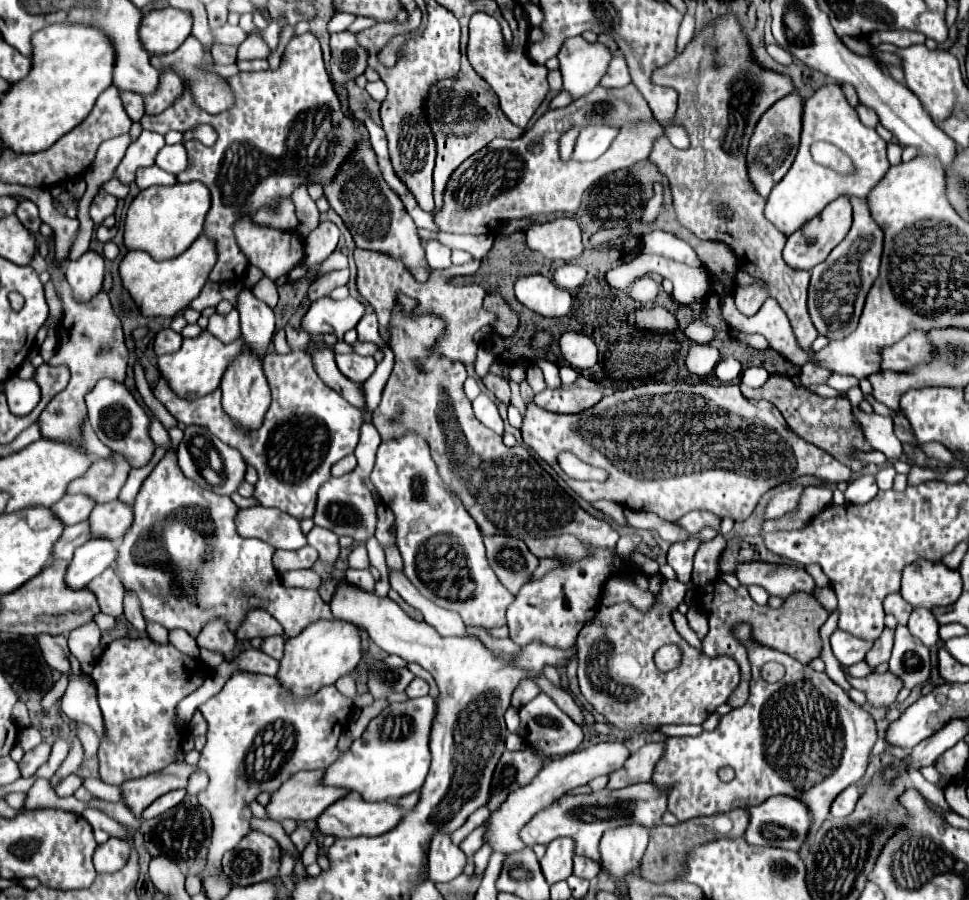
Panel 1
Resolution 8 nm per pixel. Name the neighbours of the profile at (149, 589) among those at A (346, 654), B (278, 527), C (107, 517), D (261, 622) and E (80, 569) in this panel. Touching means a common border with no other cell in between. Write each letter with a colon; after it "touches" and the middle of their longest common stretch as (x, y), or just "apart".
A: touches (310, 624)
B: touches (251, 537)
C: touches (130, 525)
D: touches (266, 612)
E: touches (116, 555)

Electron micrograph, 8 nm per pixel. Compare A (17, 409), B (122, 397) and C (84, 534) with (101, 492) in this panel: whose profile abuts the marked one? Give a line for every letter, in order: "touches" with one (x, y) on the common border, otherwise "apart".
A: apart
B: touches (124, 456)
C: apart

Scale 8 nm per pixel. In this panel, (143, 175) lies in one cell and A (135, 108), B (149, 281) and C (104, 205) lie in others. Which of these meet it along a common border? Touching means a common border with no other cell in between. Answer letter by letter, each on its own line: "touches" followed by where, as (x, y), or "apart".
A: apart
B: apart
C: apart

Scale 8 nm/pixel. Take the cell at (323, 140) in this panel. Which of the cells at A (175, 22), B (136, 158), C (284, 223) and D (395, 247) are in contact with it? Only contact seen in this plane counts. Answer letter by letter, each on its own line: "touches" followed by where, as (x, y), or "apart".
A: apart
B: touches (154, 131)
C: touches (271, 210)
D: touches (339, 170)

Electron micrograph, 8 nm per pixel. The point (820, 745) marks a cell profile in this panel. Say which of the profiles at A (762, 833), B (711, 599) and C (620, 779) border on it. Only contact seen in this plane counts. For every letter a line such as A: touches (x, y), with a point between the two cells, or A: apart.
A: touches (792, 796)
B: touches (750, 661)
C: touches (660, 761)

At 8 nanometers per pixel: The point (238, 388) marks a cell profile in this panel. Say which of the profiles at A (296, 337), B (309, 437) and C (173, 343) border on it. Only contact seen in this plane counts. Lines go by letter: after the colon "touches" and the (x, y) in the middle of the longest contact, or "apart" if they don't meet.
A: apart
B: touches (269, 404)
C: apart

